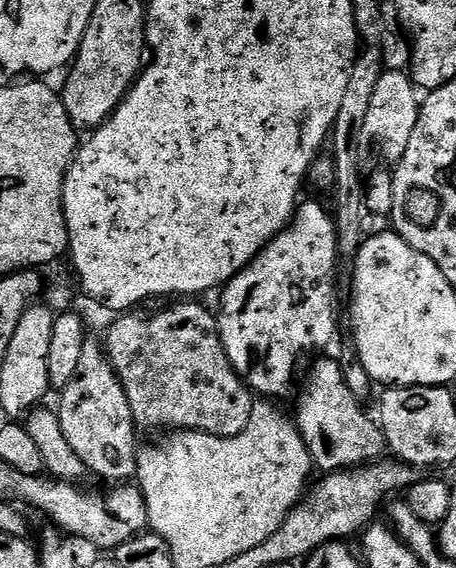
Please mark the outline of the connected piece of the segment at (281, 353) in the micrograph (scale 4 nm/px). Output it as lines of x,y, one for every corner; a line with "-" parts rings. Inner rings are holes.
303,201
293,213
292,220
289,224
279,232
270,243
252,260
252,263
247,264
233,280
228,281
222,289
224,297
220,300
220,312
218,311
218,323
220,326
220,337
222,344
230,358
240,379
252,389
253,393
260,398
276,398
272,396
284,396
292,388
292,379
295,378
296,363
300,360
300,355
303,352
312,352
315,348
324,350
331,340
336,339
340,317
338,314
342,309
341,303
336,297
336,258
337,258
337,242
336,242
336,225
333,215
320,204
316,202

